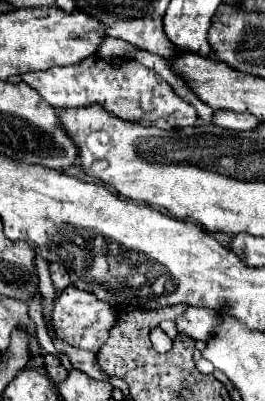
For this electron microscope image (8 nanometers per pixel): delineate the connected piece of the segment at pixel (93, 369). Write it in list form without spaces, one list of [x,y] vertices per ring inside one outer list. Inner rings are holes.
[[[56,339],[54,345],[56,345],[58,353],[68,355],[68,359],[70,359],[72,365],[74,365],[74,369],[82,369],[82,373],[86,373],[86,375],[90,375],[90,377],[94,377],[94,379],[110,381],[110,377],[100,369],[100,365],[98,365],[98,361],[96,361],[96,353],[92,353],[92,351],[80,351],[80,349],[72,347],[72,345],[66,345],[66,343],[60,341],[60,339]]]

